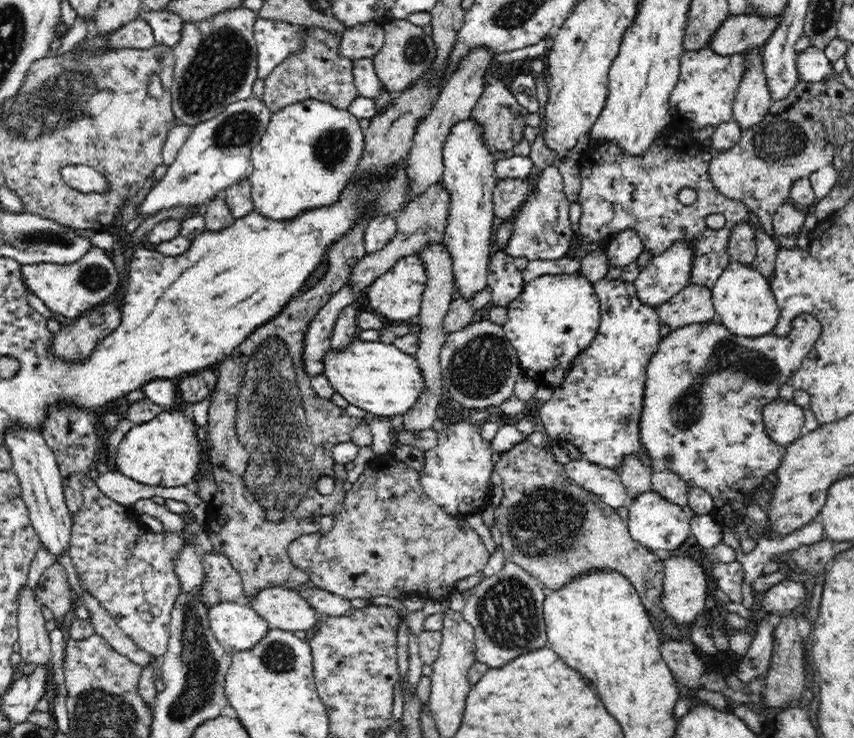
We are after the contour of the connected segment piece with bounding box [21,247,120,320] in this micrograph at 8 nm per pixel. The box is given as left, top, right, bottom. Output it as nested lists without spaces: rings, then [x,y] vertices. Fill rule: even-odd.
[[[95,247],[75,264],[28,264],[22,265],[21,270],[23,280],[32,294],[36,295],[55,314],[62,314],[72,320],[98,307],[98,304],[102,304],[104,300],[109,300],[118,290],[120,282],[120,275],[116,272],[112,260],[106,256],[104,250]]]

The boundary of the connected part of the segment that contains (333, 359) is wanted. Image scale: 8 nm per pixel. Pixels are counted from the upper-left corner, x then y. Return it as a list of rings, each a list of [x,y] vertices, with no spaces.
[[[354,340],[344,353],[332,353],[325,359],[324,375],[330,379],[348,404],[356,404],[378,416],[403,416],[416,406],[426,392],[426,379],[414,355],[401,352],[393,344]]]

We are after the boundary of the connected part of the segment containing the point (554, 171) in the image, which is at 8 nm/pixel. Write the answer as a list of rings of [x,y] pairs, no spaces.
[[[547,166],[539,172],[535,178],[535,185],[527,196],[524,204],[512,216],[514,218],[514,230],[501,248],[506,255],[517,259],[524,257],[530,260],[557,260],[566,257],[570,248],[570,240],[575,232],[572,231],[570,218],[570,200],[564,191],[564,180],[558,167]]]

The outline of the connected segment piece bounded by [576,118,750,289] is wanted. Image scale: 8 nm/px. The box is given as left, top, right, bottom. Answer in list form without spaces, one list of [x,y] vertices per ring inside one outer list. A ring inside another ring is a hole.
[[[674,118],[670,125],[660,134],[654,146],[642,156],[624,156],[613,142],[603,141],[598,144],[597,151],[590,154],[580,166],[581,189],[579,202],[582,206],[582,215],[576,222],[580,226],[579,234],[588,243],[600,242],[601,251],[606,251],[616,234],[626,228],[634,228],[642,240],[644,250],[652,251],[654,256],[662,254],[670,248],[676,240],[690,240],[695,247],[695,265],[692,268],[692,284],[700,284],[712,289],[718,277],[724,272],[731,257],[728,252],[730,232],[734,224],[746,224],[750,210],[739,200],[726,198],[718,192],[712,184],[708,174],[708,165],[713,157],[713,150],[701,143],[694,142],[691,128],[680,118]],[[683,188],[692,188],[696,191],[697,200],[692,205],[684,206],[678,199],[678,194]],[[710,214],[722,214],[726,224],[721,230],[711,230],[706,226],[706,217]]]

